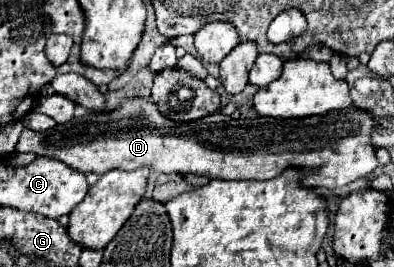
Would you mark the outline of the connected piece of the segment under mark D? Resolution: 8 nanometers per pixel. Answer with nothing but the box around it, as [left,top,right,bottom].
[16,96,376,190]

